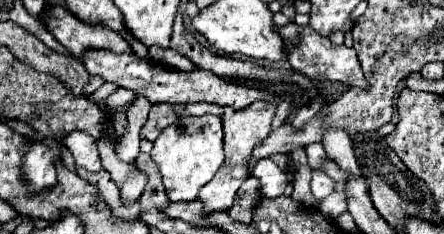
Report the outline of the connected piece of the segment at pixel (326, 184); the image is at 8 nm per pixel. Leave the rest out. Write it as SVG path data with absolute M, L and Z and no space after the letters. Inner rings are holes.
M311 170L311 192L317 200L323 200L325 196L329 196L333 192L335 182L325 176L321 170Z

